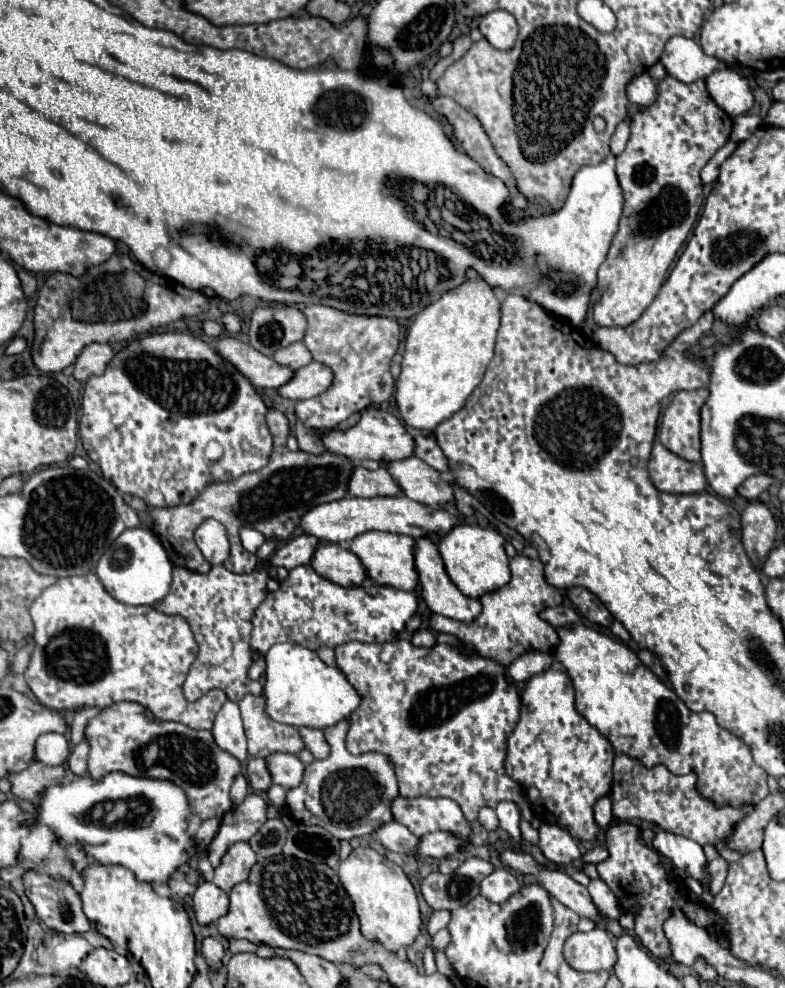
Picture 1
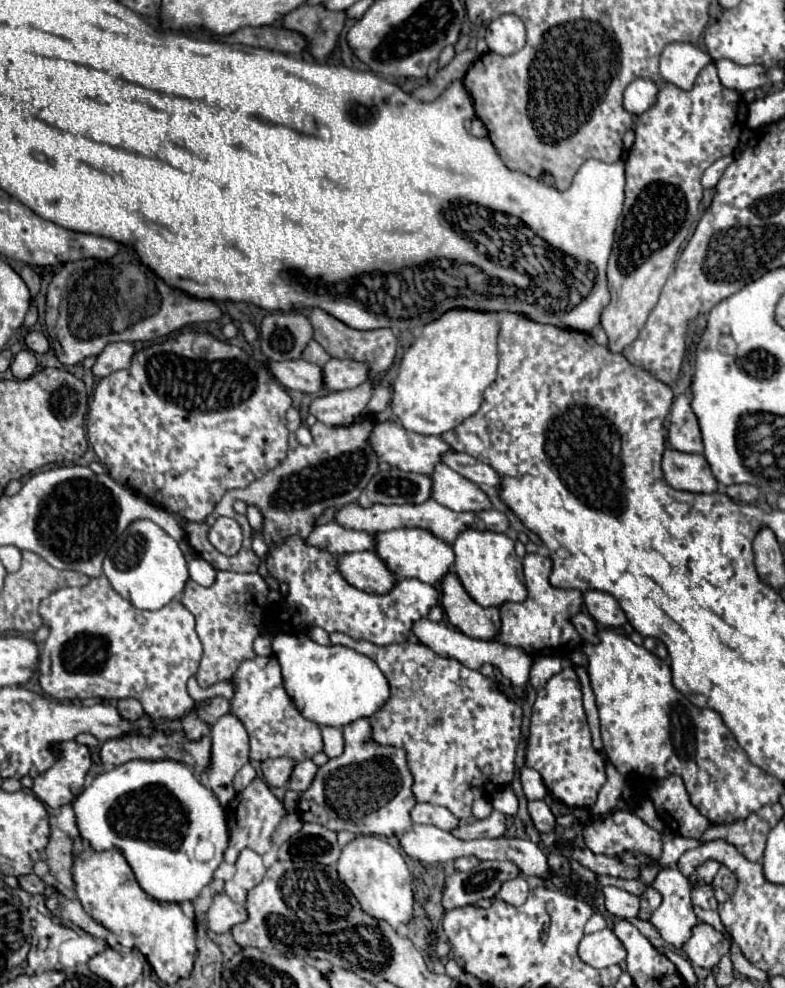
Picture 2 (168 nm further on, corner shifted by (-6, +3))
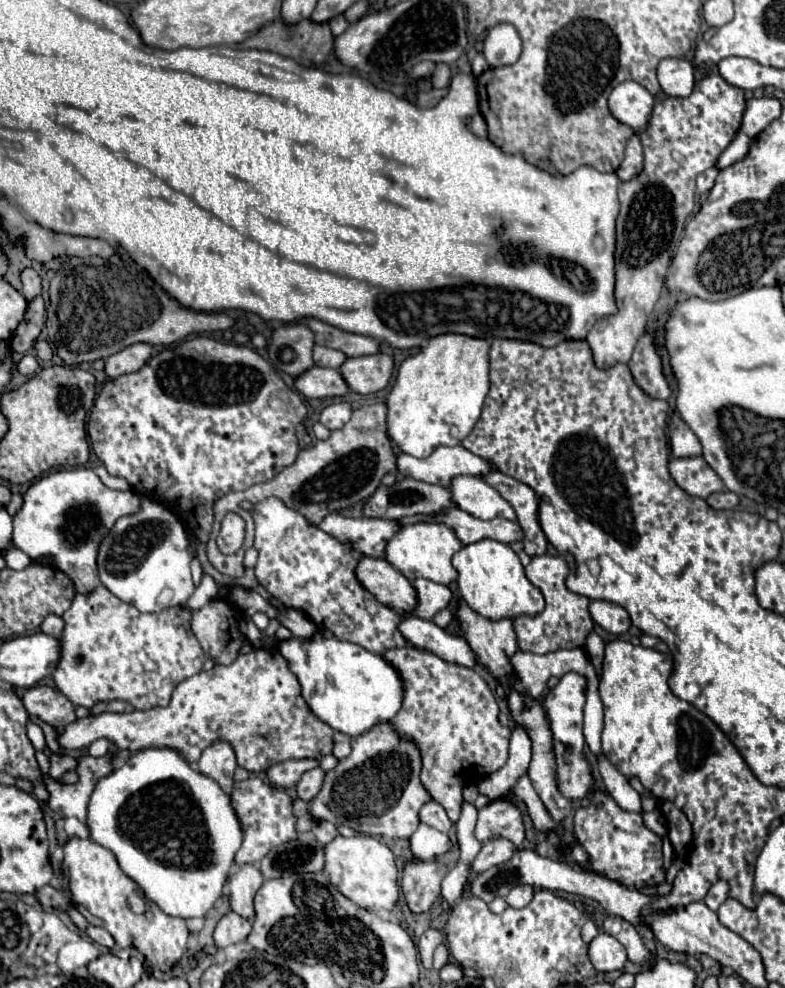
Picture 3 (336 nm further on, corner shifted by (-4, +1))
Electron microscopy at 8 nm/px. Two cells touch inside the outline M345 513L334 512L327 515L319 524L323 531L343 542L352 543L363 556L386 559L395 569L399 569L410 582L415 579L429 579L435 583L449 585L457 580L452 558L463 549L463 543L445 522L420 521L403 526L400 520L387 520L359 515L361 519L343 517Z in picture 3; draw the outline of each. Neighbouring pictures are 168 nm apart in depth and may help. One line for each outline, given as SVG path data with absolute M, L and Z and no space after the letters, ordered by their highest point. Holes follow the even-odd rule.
M334 512L319 524L323 531L343 542L352 543L363 556L386 559L386 545L403 525L400 520L387 520L359 515L361 519L343 517L345 513Z
M420 521L403 526L399 533L388 540L386 560L412 583L415 579L423 578L448 586L457 580L458 572L453 567L452 558L463 546L455 531L445 522Z

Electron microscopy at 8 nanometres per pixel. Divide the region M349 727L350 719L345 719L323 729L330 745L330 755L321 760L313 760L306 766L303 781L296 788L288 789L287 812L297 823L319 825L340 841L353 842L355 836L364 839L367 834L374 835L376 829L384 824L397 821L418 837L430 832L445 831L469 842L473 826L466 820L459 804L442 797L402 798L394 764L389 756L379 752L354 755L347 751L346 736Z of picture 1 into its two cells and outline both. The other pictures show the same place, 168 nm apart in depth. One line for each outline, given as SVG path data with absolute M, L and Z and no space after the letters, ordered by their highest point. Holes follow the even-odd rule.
M345 719L323 729L330 745L330 755L321 760L315 759L306 766L303 781L287 791L286 807L297 823L319 825L340 841L353 842L355 836L364 839L367 834L374 835L376 829L394 821L392 801L400 796L400 792L394 764L389 756L379 752L354 755L347 751L349 727L350 719Z
M396 796L392 801L392 816L418 837L445 831L469 842L472 835L472 824L466 820L459 804L450 798Z

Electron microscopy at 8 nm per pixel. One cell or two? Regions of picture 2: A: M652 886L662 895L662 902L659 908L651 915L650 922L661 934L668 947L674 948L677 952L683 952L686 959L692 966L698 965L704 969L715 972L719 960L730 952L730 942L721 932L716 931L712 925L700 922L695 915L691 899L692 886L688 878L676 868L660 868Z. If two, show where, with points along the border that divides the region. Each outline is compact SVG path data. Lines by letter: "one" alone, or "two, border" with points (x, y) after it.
A: two, border (700, 922), (692, 929), (690, 937), (682, 945), (682, 951)

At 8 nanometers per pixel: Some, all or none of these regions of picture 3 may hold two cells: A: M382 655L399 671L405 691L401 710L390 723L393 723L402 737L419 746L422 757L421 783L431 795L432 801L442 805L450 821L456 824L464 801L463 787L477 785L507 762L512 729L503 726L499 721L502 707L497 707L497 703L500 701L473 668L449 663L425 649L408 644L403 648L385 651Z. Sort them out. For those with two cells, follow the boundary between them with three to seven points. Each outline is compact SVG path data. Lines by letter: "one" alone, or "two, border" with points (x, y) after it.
A: one

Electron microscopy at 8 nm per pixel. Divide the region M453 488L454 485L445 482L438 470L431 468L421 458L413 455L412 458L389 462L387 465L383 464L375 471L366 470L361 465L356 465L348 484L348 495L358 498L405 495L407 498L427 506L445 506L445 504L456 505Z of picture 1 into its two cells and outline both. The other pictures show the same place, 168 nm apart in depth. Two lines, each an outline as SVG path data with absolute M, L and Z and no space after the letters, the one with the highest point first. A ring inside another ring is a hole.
M405 458L398 462L389 462L387 465L391 477L399 483L402 495L415 502L427 506L445 506L454 504L454 485L441 477L441 473L421 458Z
M385 464L375 471L356 465L348 484L348 495L358 498L393 497L402 495L402 491L399 483L389 474Z

